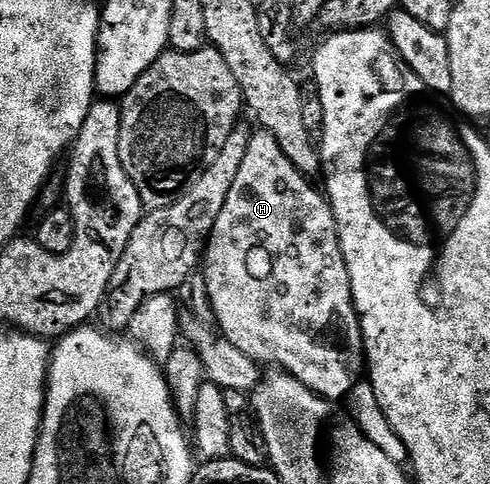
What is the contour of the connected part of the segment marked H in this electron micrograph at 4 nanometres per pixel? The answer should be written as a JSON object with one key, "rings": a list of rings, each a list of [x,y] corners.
{"rings":[[[262,129],[256,130],[249,141],[249,149],[245,149],[245,161],[241,161],[241,169],[237,169],[237,178],[233,180],[233,189],[229,189],[229,198],[225,201],[225,209],[221,209],[221,217],[217,217],[217,225],[213,225],[211,238],[205,248],[205,266],[202,268],[205,281],[208,283],[209,301],[212,303],[213,313],[216,314],[216,324],[224,339],[227,339],[241,353],[245,353],[260,365],[270,365],[272,368],[286,371],[301,385],[305,385],[315,395],[323,399],[339,401],[339,398],[350,396],[356,383],[360,382],[361,372],[365,367],[363,354],[363,334],[359,328],[359,318],[353,305],[349,273],[345,265],[345,257],[341,253],[339,234],[335,218],[331,212],[331,205],[322,194],[315,192],[310,178],[302,175],[281,153],[281,145],[277,145],[275,138]]]}

